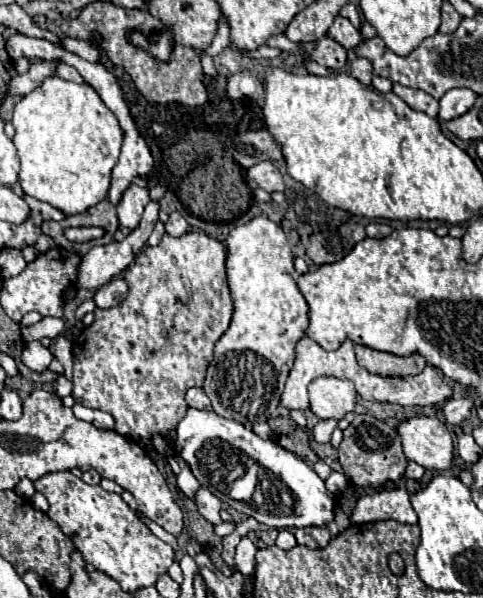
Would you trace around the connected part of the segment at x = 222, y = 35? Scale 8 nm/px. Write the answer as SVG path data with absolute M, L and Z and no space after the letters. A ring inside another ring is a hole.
M219 20L219 30L217 30L217 34L215 34L215 40L211 42L211 46L209 48L205 48L203 50L203 54L207 54L207 56L217 56L225 46L229 46L229 26L225 24L225 20Z

